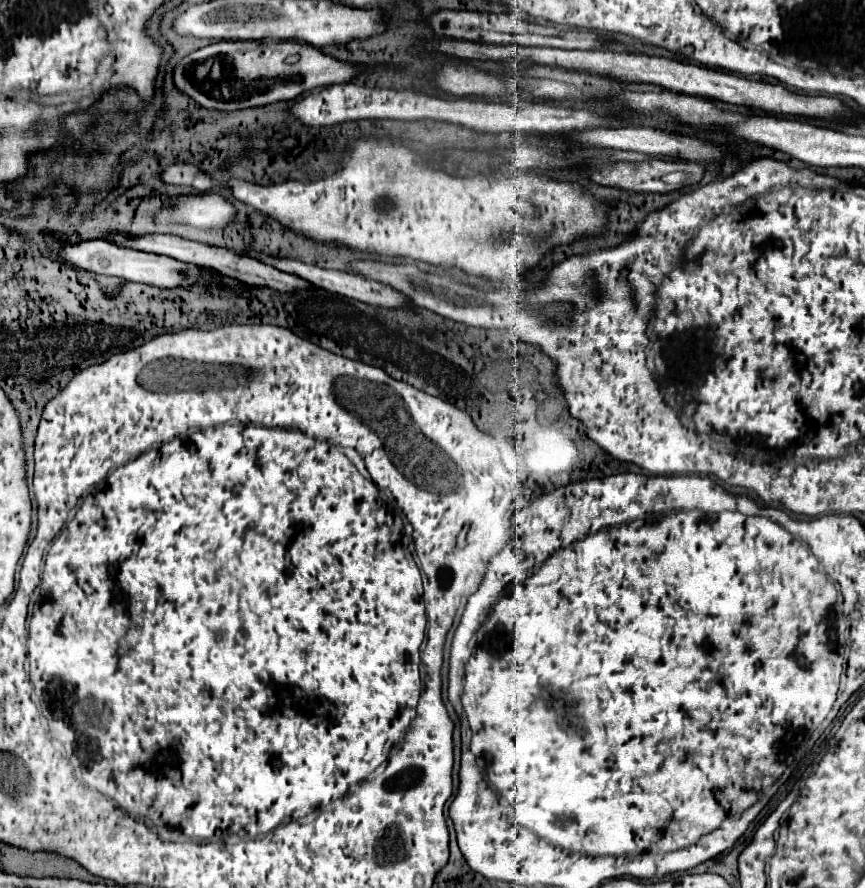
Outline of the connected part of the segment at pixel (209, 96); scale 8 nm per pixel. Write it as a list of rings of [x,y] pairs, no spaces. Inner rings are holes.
[[[214,42],[188,56],[184,56],[174,72],[174,86],[196,100],[204,108],[214,110],[244,110],[268,106],[280,100],[294,100],[296,96],[314,88],[348,82],[356,68],[338,62],[318,48],[300,42]]]

